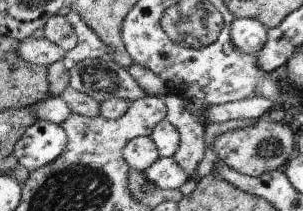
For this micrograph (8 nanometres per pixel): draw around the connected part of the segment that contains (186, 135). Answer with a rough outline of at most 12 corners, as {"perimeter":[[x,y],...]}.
{"perimeter":[[182,96],[164,97],[166,119],[181,134],[174,153],[191,178],[205,153],[204,117],[185,111]]}

